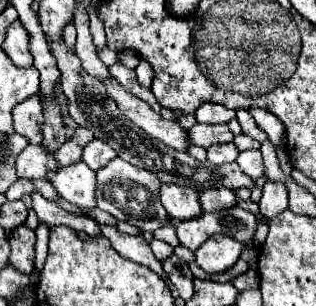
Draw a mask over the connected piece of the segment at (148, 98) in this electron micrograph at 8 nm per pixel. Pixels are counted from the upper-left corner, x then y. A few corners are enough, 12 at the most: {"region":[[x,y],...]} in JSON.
{"region":[[120,61],[110,67],[112,77],[134,97],[160,113],[152,91],[140,87],[136,73]]}

